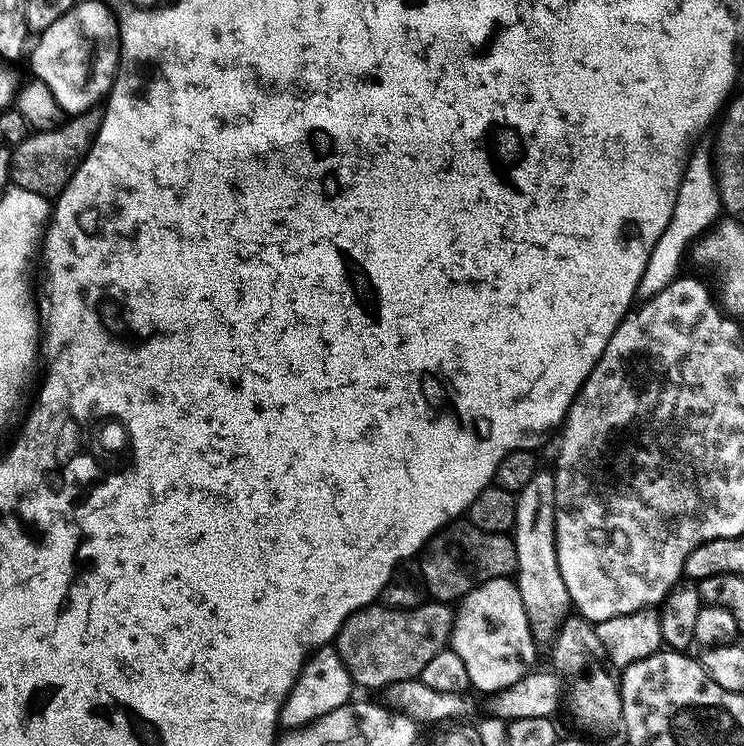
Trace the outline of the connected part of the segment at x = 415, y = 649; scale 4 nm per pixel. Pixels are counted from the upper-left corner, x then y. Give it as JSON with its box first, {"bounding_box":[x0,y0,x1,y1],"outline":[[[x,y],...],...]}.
{"bounding_box":[334,602,453,690],"outline":[[[425,602],[419,608],[359,608],[338,630],[334,647],[352,675],[353,685],[384,690],[391,684],[419,678],[426,664],[444,651],[450,640],[453,615],[444,602]]]}

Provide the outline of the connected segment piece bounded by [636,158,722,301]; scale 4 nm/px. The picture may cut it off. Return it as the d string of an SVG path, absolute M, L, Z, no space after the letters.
M696 158L689 159L684 165L684 177L678 190L678 198L674 202L674 214L670 214L670 220L664 230L662 238L654 246L650 254L650 262L646 262L646 270L638 282L637 297L641 301L649 300L651 296L657 296L666 285L677 279L678 260L688 245L704 234L712 225L717 223L716 215L722 212L720 196L716 193L716 177L711 163L699 164Z

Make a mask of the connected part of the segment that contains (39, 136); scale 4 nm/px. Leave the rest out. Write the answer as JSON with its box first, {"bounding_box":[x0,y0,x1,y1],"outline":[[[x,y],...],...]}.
{"bounding_box":[10,111,100,198],"outline":[[[95,111],[81,112],[65,119],[54,130],[45,132],[33,131],[10,152],[10,180],[22,190],[30,190],[30,194],[38,194],[49,198],[59,197],[61,190],[70,182],[76,173],[76,167],[92,148],[100,129],[100,116]]]}

